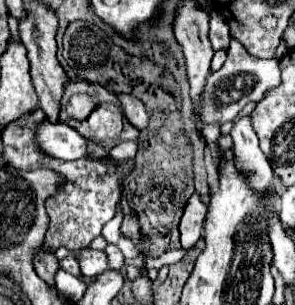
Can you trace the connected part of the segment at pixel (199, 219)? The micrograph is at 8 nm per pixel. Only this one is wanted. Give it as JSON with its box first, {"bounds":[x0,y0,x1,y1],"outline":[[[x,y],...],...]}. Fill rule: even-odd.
{"bounds":[180,192,206,248],"outline":[[[194,192],[192,198],[188,200],[186,208],[184,208],[184,216],[180,220],[180,240],[182,240],[182,248],[192,248],[204,232],[204,220],[206,220],[206,204],[200,200],[200,196]]]}

